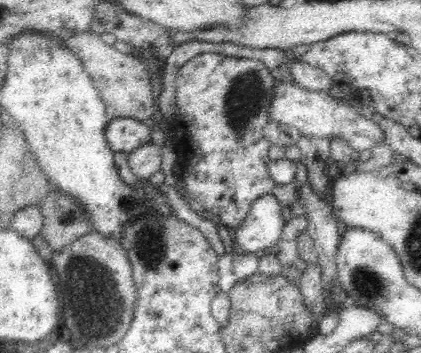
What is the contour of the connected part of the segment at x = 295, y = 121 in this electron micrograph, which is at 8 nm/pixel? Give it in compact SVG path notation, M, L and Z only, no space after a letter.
M279 81L274 89L269 115L279 124L296 128L301 135L321 139L345 139L353 154L365 150L373 151L376 145L384 143L383 131L375 121L363 116L352 103L340 101L325 91L308 91L293 83Z

